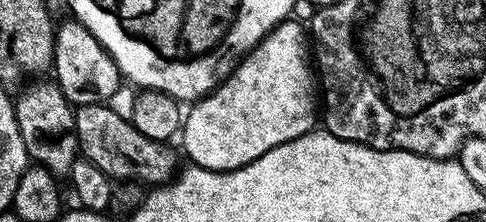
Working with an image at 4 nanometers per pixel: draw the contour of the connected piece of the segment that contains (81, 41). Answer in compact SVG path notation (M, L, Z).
M75 20L59 23L56 30L53 73L64 97L73 107L107 103L108 99L122 86L122 77L117 64L104 47L84 26Z

